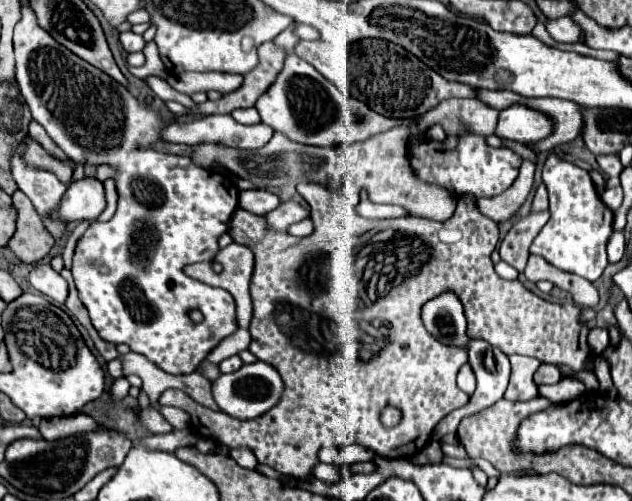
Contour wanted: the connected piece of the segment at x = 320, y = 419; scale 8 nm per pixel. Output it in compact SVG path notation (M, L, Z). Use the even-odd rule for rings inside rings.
M298 184L296 188L310 204L314 222L310 236L296 238L272 232L262 218L242 208L234 212L228 228L236 244L248 246L254 252L254 274L250 280L254 306L250 352L280 372L286 390L272 410L254 420L228 420L226 414L194 402L182 390L162 392L160 404L186 410L200 436L212 438L228 448L246 446L258 462L298 480L312 476L322 446L360 444L384 458L394 458L398 450L422 450L434 430L434 422L442 420L454 408L464 406L470 398L456 386L456 374L468 362L462 348L438 342L426 332L420 318L420 306L444 290L454 290L460 296L468 320L468 338L485 340L508 354L528 354L540 360L544 358L548 364L568 364L574 372L582 370L588 358L588 326L578 322L580 308L576 304L546 302L526 290L520 280L504 280L496 274L490 254L498 242L498 226L478 212L476 198L460 198L456 212L444 222L420 216L366 220L356 214L354 184L338 192L344 210L338 210L338 200L324 186ZM370 230L382 230L390 240L402 242L402 250L376 252L386 254L386 258L376 258L382 266L396 266L396 262L400 266L398 274L388 272L388 294L364 304L360 296L356 300L356 284L362 284L368 264L364 262L364 254L354 254L354 242L362 234L370 234ZM342 302L364 306L364 318L360 318L360 330L364 334L360 338L356 336L356 324L342 320L346 318Z

